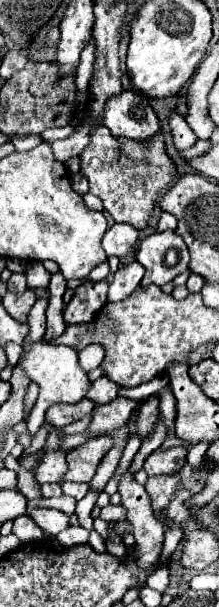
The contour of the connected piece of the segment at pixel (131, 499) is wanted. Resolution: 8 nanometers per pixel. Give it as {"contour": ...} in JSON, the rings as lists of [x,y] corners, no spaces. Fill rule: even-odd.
{"contour":[[[131,468],[121,474],[119,494],[121,506],[127,510],[127,520],[133,524],[137,562],[141,568],[151,568],[161,556],[163,526],[159,524],[159,520],[155,520],[149,508],[149,496],[145,488],[133,480]]]}

